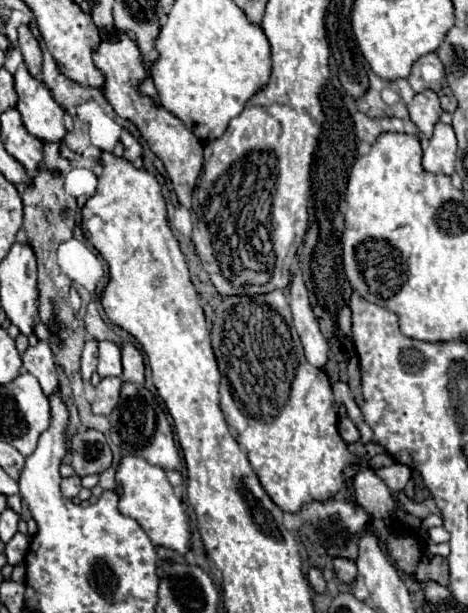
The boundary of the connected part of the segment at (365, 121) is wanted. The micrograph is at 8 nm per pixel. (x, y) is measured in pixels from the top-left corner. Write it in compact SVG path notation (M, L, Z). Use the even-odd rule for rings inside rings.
M355 114L355 132L357 136L367 142L373 144L379 134L383 132L405 132L405 134L417 134L417 128L413 128L411 120L399 120L399 118L369 118L365 114Z

